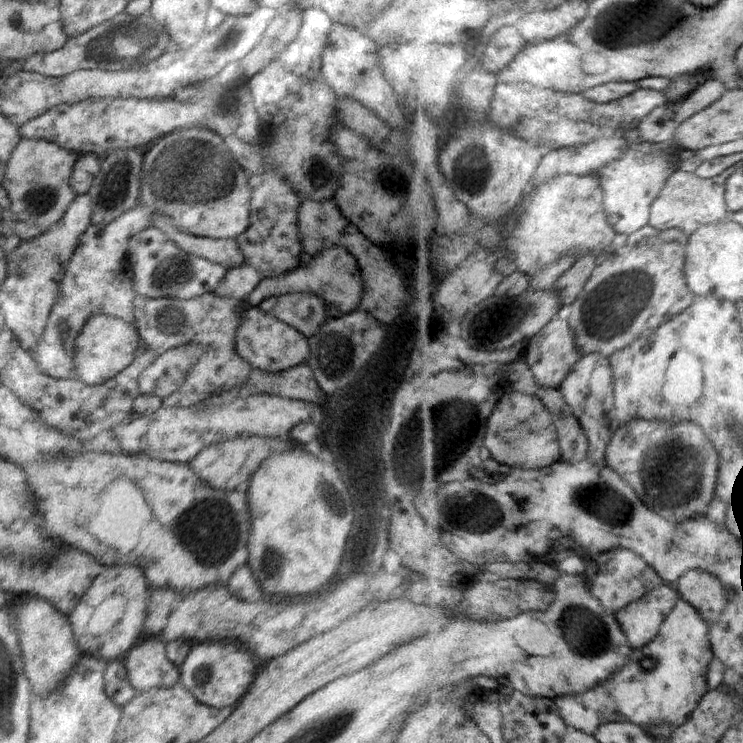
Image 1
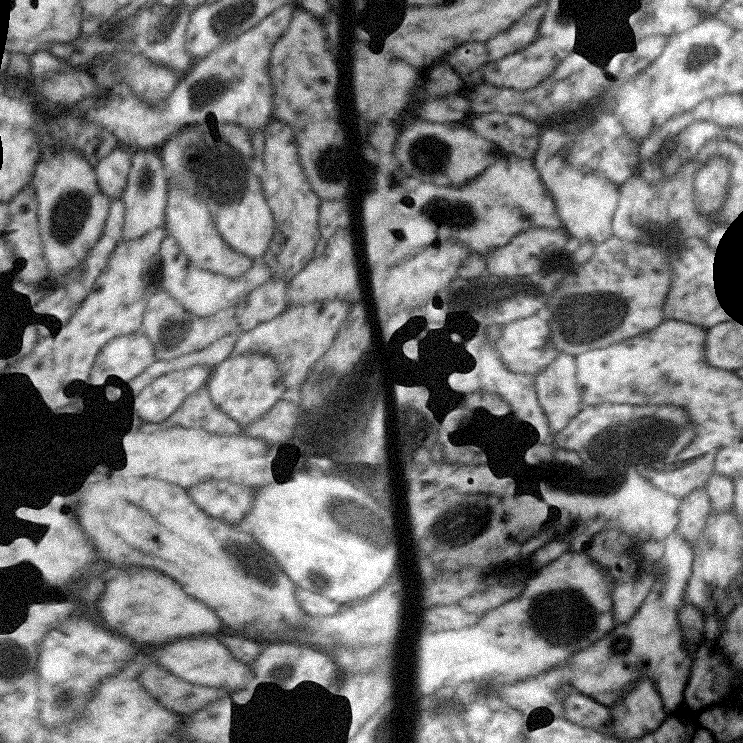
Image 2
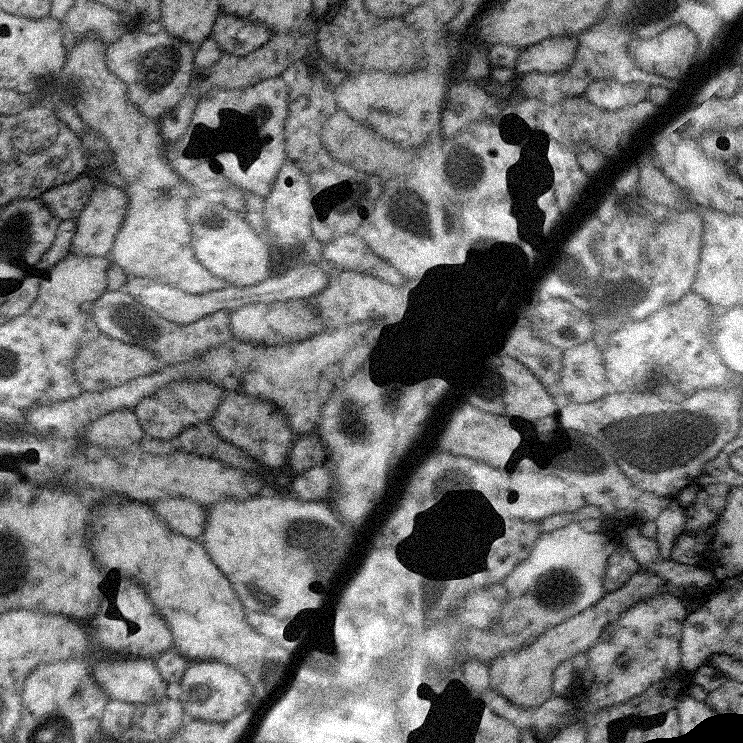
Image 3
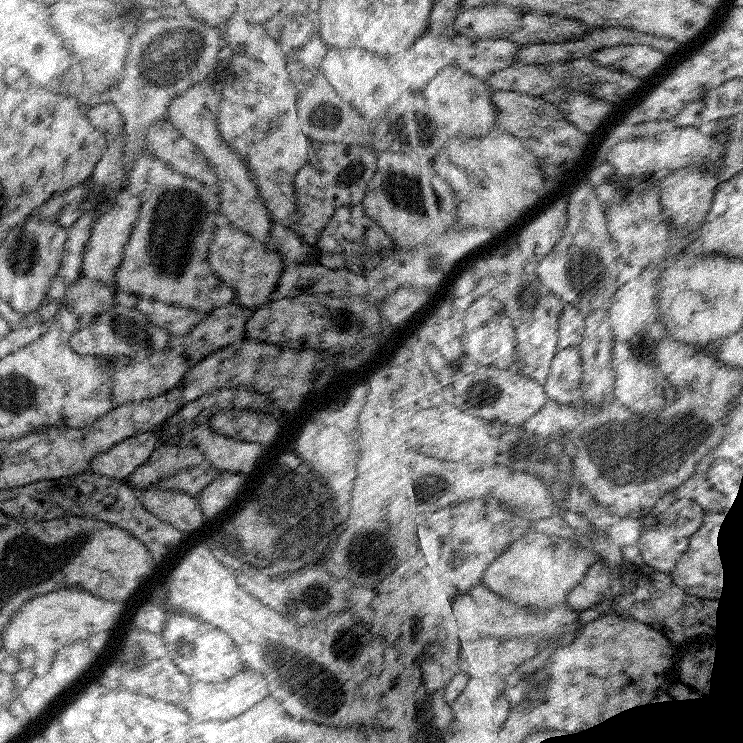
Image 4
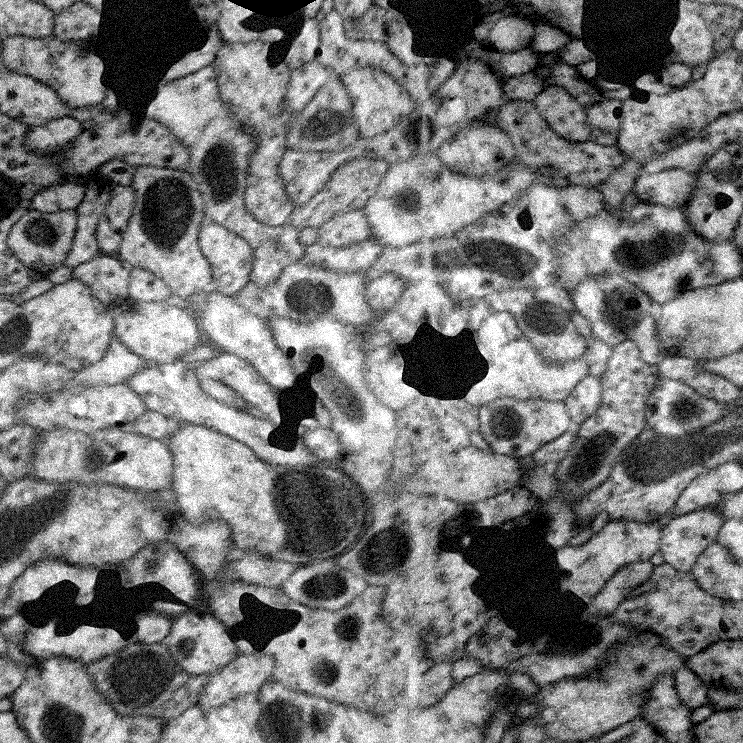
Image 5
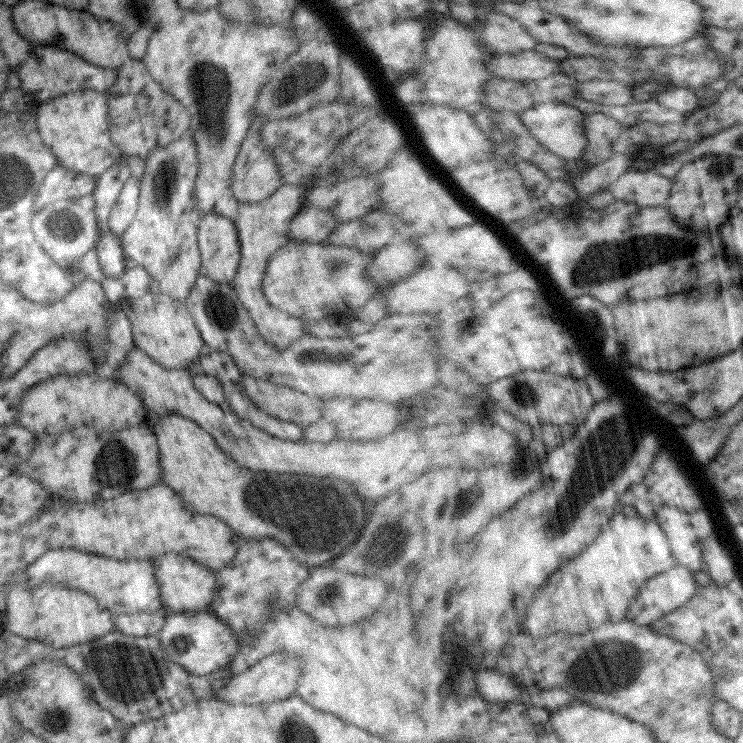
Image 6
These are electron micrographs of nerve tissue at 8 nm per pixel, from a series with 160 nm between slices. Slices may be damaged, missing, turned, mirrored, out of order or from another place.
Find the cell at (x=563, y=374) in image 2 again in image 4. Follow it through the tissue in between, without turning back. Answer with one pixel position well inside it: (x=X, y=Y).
(x=565, y=384)

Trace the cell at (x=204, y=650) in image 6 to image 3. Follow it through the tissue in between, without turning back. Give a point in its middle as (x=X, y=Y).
(x=209, y=692)

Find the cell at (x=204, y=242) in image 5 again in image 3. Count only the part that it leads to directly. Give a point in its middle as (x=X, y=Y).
(x=225, y=246)

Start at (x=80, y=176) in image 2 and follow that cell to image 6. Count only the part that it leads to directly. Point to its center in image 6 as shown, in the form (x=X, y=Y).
(x=65, y=230)

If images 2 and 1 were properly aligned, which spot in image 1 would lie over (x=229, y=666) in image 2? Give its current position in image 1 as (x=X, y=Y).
(x=161, y=663)

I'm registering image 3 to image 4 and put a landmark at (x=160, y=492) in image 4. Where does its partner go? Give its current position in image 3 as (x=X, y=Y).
(x=145, y=482)

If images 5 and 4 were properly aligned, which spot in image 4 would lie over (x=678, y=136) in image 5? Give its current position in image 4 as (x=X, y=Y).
(x=672, y=91)

